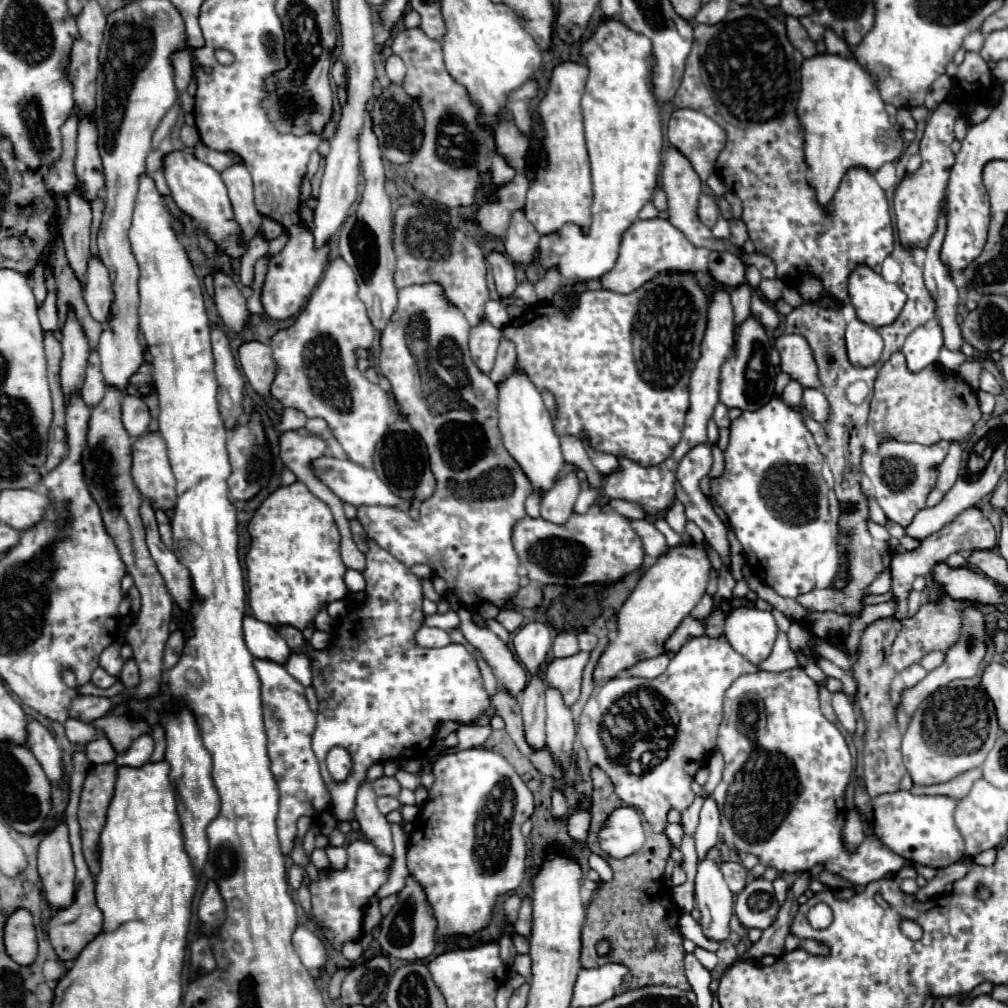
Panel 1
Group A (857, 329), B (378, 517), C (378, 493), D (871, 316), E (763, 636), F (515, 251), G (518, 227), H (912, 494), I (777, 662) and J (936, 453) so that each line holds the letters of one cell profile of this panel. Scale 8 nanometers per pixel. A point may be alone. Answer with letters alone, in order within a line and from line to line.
A
B
C
D
E
F G
H J
I

